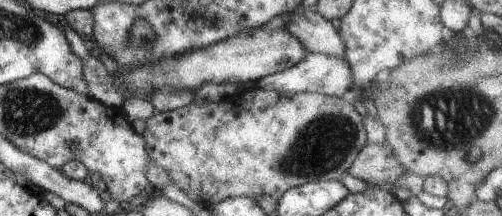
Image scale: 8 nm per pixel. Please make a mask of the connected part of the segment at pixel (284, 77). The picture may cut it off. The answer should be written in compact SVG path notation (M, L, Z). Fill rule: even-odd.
M306 52L302 60L295 62L294 66L271 75L266 75L256 80L253 85L264 90L274 91L278 95L307 92L343 98L349 92L350 84L351 70L344 57Z

